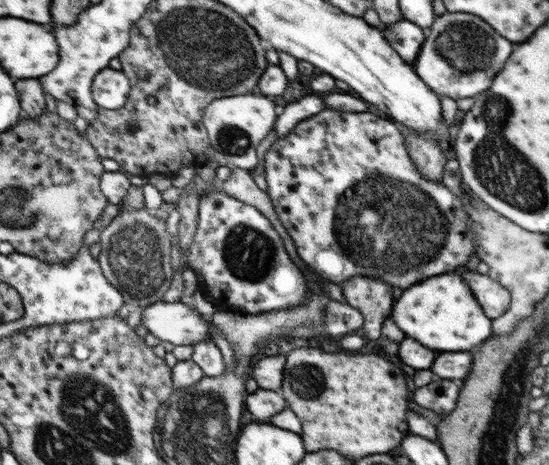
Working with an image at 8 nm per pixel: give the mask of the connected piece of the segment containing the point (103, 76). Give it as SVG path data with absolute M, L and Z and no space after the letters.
M108 66L95 77L93 93L99 107L108 110L122 109L132 93L131 81L122 70Z

